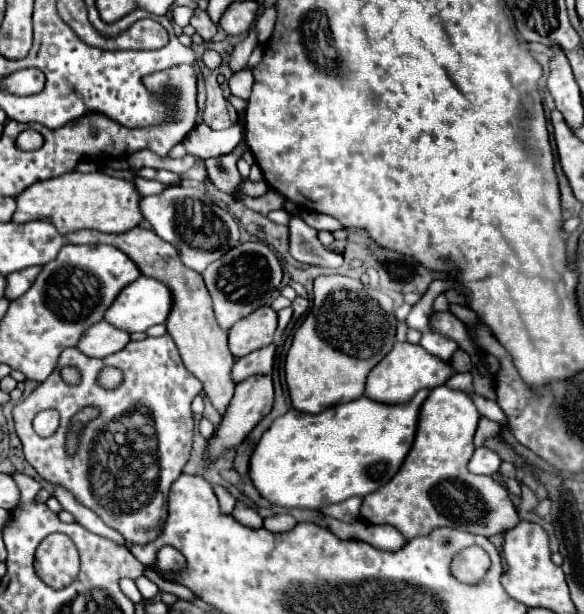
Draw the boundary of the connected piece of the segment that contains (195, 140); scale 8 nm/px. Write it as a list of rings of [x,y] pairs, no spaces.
[[[205,122],[197,124],[191,134],[183,140],[185,148],[193,156],[225,156],[235,150],[235,146],[243,140],[241,124],[235,124],[227,130],[213,130]]]

